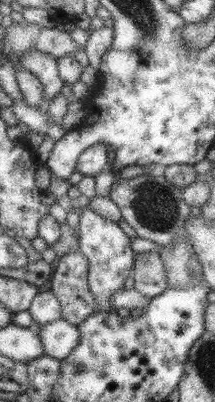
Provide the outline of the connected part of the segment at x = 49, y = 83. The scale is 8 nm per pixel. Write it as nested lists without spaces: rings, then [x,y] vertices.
[[[31,50],[19,56],[20,68],[31,72],[42,85],[43,102],[48,102],[61,92],[62,79],[57,71],[57,59],[39,50]]]

